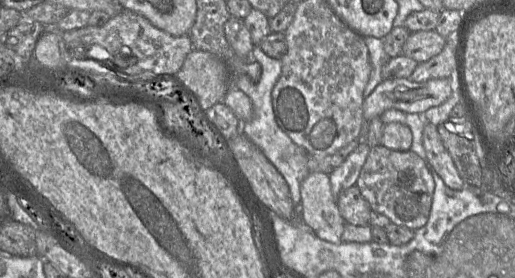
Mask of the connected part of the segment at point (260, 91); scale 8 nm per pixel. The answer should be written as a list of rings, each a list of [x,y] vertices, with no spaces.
[[[254,46],[248,59],[248,64],[258,62],[262,73],[257,82],[253,82],[247,75],[235,75],[232,77],[232,85],[244,92],[253,105],[253,115],[249,121],[241,122],[241,133],[253,142],[273,164],[287,182],[293,203],[298,207],[301,200],[300,186],[309,175],[308,153],[305,149],[295,144],[291,138],[278,126],[272,107],[272,90],[278,81],[282,64],[281,60],[266,55],[260,46]]]

